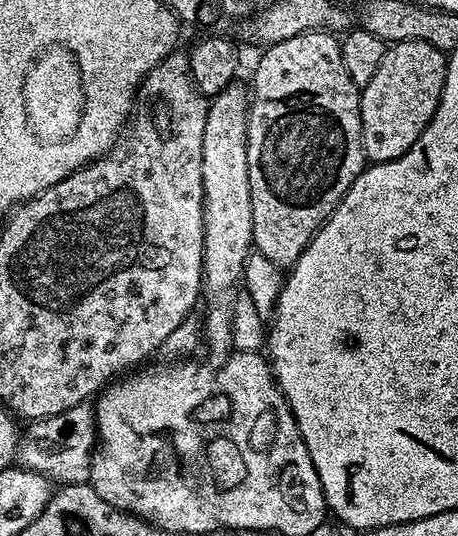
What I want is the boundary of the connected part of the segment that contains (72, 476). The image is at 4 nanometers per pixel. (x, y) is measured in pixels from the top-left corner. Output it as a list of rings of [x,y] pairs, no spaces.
[[[89,406],[73,407],[59,415],[31,422],[27,427],[30,428],[27,431],[25,428],[20,439],[20,463],[23,468],[46,475],[62,485],[89,484],[90,462],[94,460],[96,446],[94,412]]]

